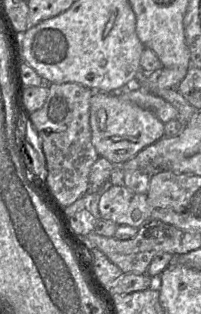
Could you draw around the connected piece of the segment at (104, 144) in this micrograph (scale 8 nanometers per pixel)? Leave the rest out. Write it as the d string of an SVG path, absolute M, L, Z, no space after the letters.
M93 92L89 123L92 144L98 155L115 165L132 159L144 148L165 137L165 123L155 114L116 93Z

